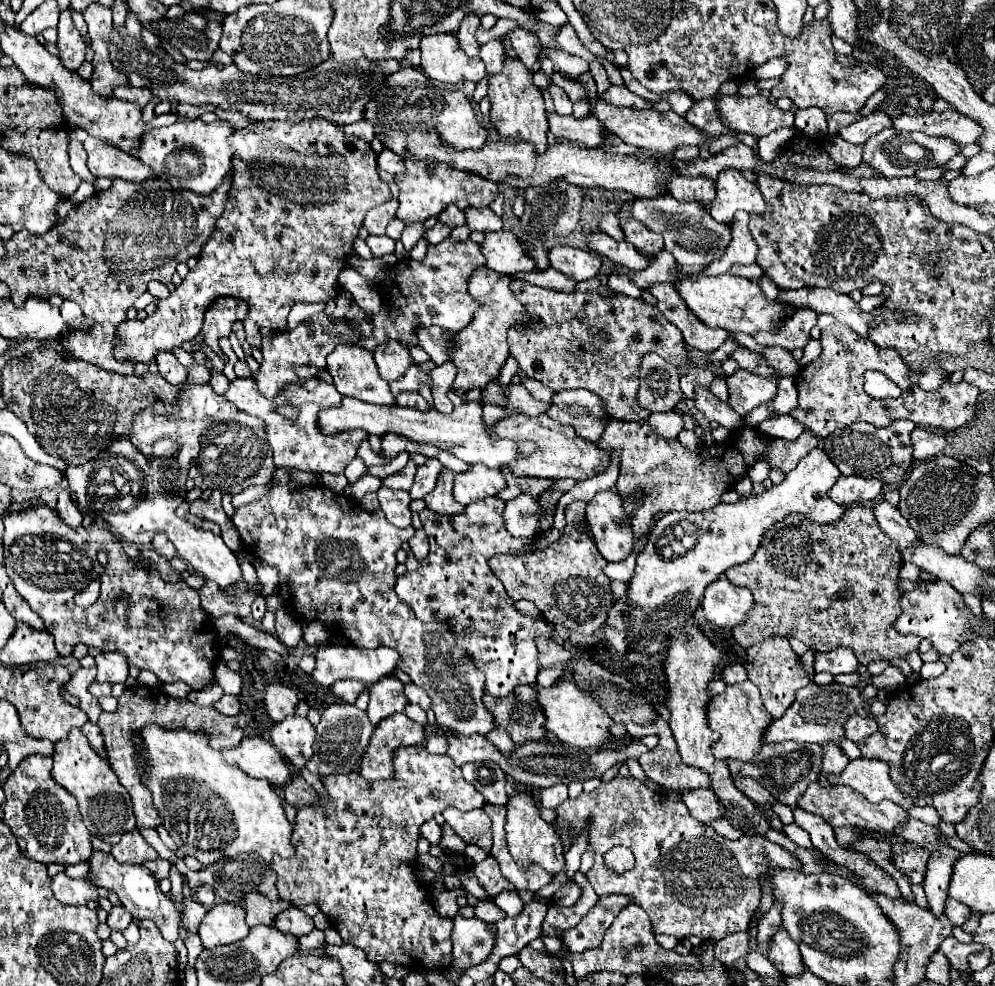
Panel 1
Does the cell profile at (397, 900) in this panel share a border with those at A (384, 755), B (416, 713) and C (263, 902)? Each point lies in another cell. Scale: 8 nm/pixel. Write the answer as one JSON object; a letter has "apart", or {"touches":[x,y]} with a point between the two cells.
{"A":{"touches":[391,762]},"B":"apart","C":{"touches":[286,899]}}

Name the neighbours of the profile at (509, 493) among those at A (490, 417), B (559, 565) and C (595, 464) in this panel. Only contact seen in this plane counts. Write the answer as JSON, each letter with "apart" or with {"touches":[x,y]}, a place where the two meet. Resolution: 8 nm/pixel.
{"A":"apart","B":"apart","C":{"touches":[529,476]}}

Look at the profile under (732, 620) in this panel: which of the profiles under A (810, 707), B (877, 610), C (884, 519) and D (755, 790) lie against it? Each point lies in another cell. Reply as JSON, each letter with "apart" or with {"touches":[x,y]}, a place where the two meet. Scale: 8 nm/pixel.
{"A":"apart","B":{"touches":[752,595]},"C":"apart","D":"apart"}

